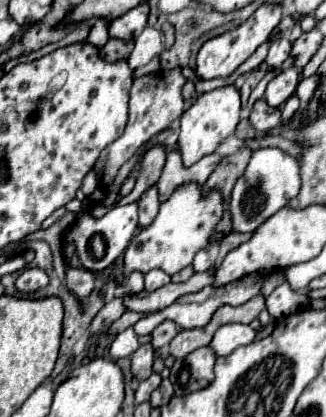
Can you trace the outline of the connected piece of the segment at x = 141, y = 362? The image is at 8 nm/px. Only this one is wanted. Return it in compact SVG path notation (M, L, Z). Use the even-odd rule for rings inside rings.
M150 343L140 345L138 351L132 355L132 373L136 379L148 379L152 375L152 361L154 361L154 347Z

